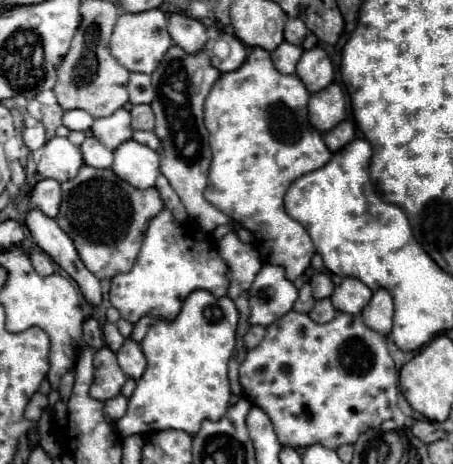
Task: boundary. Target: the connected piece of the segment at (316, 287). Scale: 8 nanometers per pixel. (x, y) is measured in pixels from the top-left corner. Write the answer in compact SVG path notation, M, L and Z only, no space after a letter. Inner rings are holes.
M323 272L313 274L311 286L313 286L313 296L315 296L317 300L329 298L329 296L333 294L333 288L335 288L335 286L333 286L333 280L329 278L329 274L323 274Z

